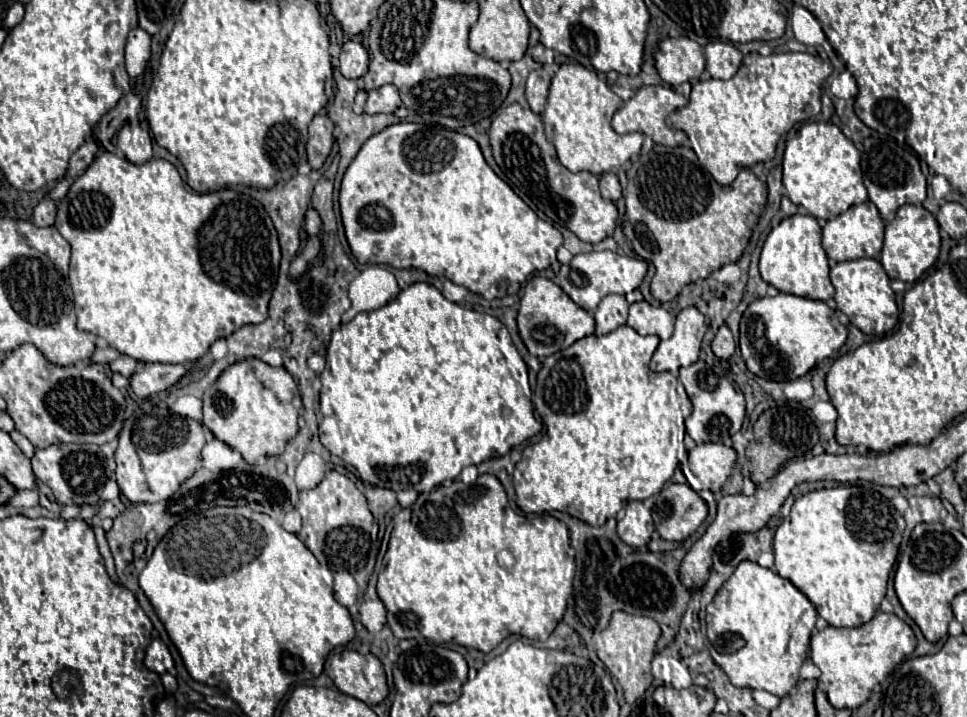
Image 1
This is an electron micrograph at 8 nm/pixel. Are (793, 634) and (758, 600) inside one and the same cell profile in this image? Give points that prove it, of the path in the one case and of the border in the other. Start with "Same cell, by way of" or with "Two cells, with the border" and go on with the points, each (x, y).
Same cell, by way of (793, 623), (785, 619)

